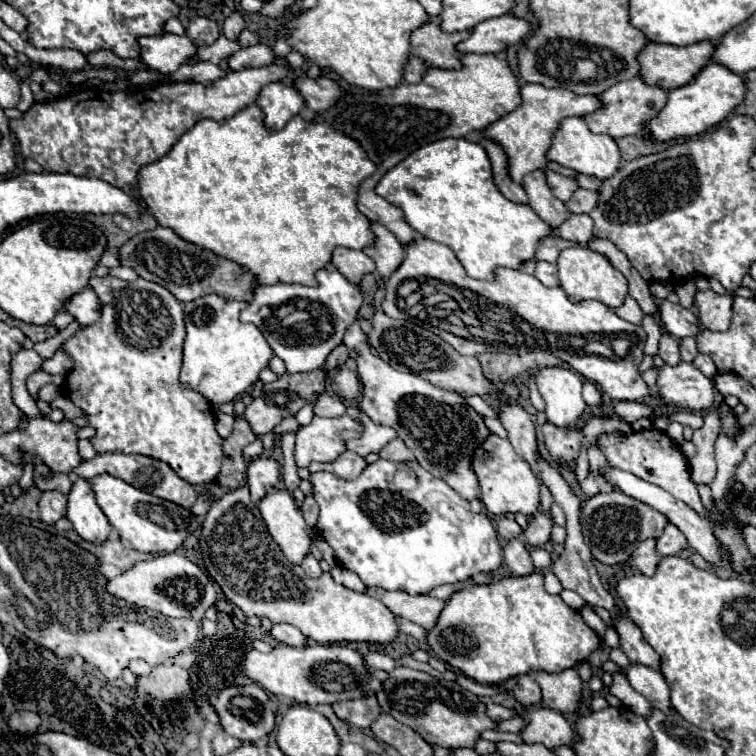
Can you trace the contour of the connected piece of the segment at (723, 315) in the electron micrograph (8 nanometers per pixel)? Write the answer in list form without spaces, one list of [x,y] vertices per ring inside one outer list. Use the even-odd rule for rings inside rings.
[[[713,290],[697,292],[695,306],[699,308],[699,320],[707,330],[727,330],[731,324],[731,306],[735,296],[719,296]]]

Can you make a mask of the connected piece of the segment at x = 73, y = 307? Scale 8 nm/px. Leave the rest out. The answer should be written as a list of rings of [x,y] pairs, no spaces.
[[[85,288],[83,292],[79,292],[79,296],[73,296],[67,302],[65,312],[73,314],[79,324],[89,326],[89,324],[97,322],[101,316],[101,302],[99,302],[97,294],[93,292],[93,288]]]

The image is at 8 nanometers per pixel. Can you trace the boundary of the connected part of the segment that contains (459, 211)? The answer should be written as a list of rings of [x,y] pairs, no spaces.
[[[443,138],[421,146],[403,162],[399,162],[393,170],[389,170],[381,178],[375,192],[379,192],[379,196],[387,198],[391,204],[399,206],[405,212],[405,220],[409,222],[409,226],[415,228],[423,238],[449,246],[459,262],[467,268],[467,274],[479,280],[491,282],[495,280],[497,268],[519,270],[527,260],[535,260],[535,250],[539,242],[555,232],[535,214],[529,204],[511,202],[499,192],[493,182],[491,162],[485,148],[465,138]]]

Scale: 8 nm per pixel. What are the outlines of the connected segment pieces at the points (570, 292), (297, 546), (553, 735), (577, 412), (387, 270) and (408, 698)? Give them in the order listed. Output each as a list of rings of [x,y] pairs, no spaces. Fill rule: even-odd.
[[[575,246],[575,248],[565,248],[559,254],[557,260],[559,268],[559,280],[561,288],[573,302],[583,302],[583,300],[599,300],[605,302],[611,308],[619,308],[627,296],[627,280],[625,276],[613,268],[613,264],[599,252],[591,250],[589,246]]]
[[[273,490],[259,502],[261,516],[271,538],[279,544],[291,564],[301,564],[311,550],[311,536],[299,506],[287,490]]]
[[[519,708],[517,712],[519,716],[529,720],[527,728],[521,732],[527,744],[543,744],[551,750],[557,746],[573,744],[575,732],[563,714],[549,708],[535,708],[535,710]]]
[[[567,366],[541,368],[535,374],[535,384],[545,400],[547,420],[555,426],[573,426],[585,412],[587,404],[581,398],[583,382],[577,372]]]
[[[371,224],[371,228],[377,236],[377,242],[371,248],[365,248],[363,252],[367,252],[367,256],[371,256],[377,264],[377,276],[389,278],[405,260],[405,248],[399,244],[395,234],[383,228],[381,224]]]
[[[397,666],[393,672],[389,672],[389,678],[383,682],[383,690],[377,694],[377,700],[383,712],[411,726],[429,744],[447,750],[475,748],[477,740],[481,738],[481,732],[497,728],[497,722],[487,716],[485,702],[481,702],[479,696],[463,690],[457,682],[441,680],[427,672],[403,666]]]

